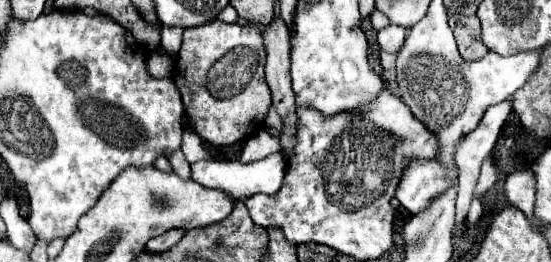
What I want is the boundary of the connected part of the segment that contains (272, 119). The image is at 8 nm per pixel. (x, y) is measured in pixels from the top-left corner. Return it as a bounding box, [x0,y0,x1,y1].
[266,106,282,134]

